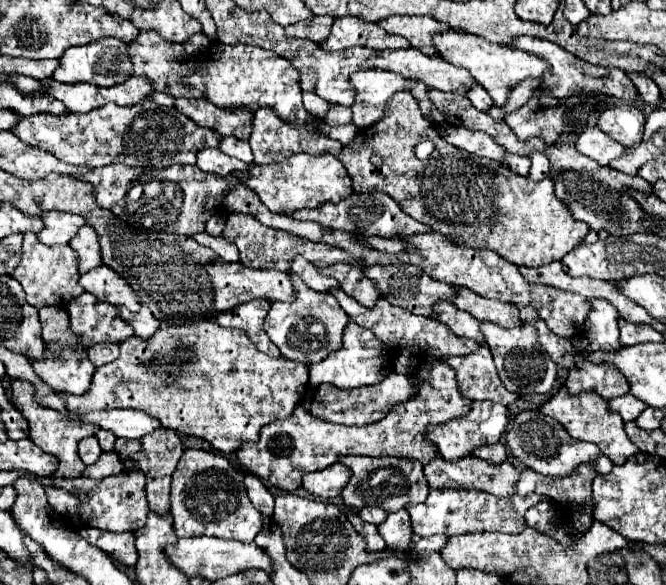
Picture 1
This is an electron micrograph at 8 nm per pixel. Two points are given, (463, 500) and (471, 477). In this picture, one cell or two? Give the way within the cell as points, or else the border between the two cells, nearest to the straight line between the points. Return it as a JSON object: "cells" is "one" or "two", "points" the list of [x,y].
{"cells":"two","points":[[430,490],[477,490],[478,492],[490,493],[491,495],[500,498],[512,497],[514,494],[516,494]]}

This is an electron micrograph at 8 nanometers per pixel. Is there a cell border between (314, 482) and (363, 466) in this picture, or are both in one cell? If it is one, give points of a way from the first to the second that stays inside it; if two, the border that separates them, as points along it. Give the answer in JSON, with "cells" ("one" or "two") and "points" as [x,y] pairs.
{"cells":"two","points":[[340,462],[343,463],[343,465],[346,465],[352,471],[351,480],[349,481],[349,484],[345,487],[345,489],[343,489],[341,496]]}

